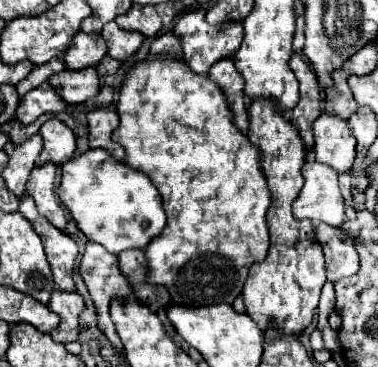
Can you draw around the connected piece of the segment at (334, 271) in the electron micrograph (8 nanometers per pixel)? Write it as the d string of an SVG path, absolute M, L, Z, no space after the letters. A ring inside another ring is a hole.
M316 224L314 242L322 246L326 256L326 276L330 282L338 282L358 272L358 254L352 242L342 240L342 230L328 224Z

